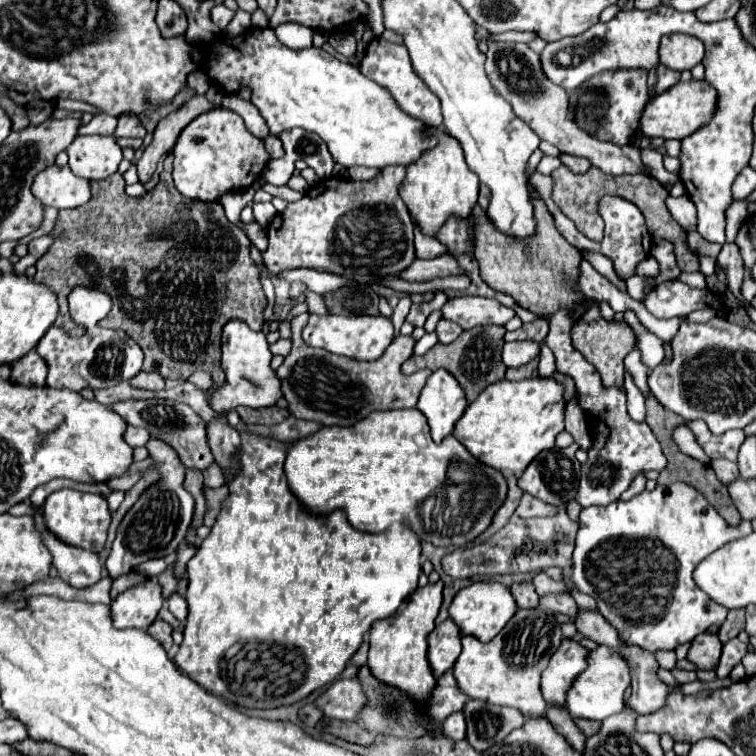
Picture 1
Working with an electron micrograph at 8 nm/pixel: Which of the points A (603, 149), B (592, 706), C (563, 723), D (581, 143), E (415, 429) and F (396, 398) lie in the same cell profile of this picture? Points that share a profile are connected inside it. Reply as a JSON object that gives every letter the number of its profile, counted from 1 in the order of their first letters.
{"A":1,"B":2,"C":3,"D":1,"E":4,"F":5}

